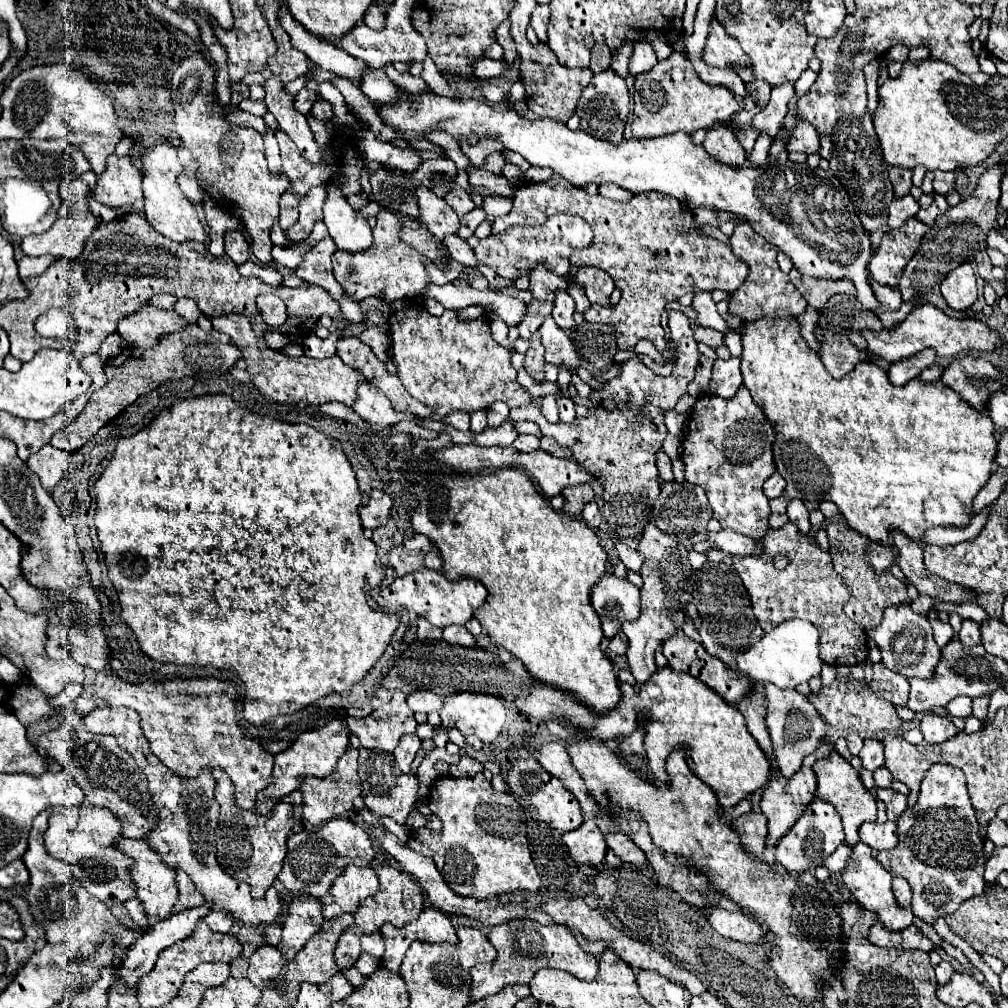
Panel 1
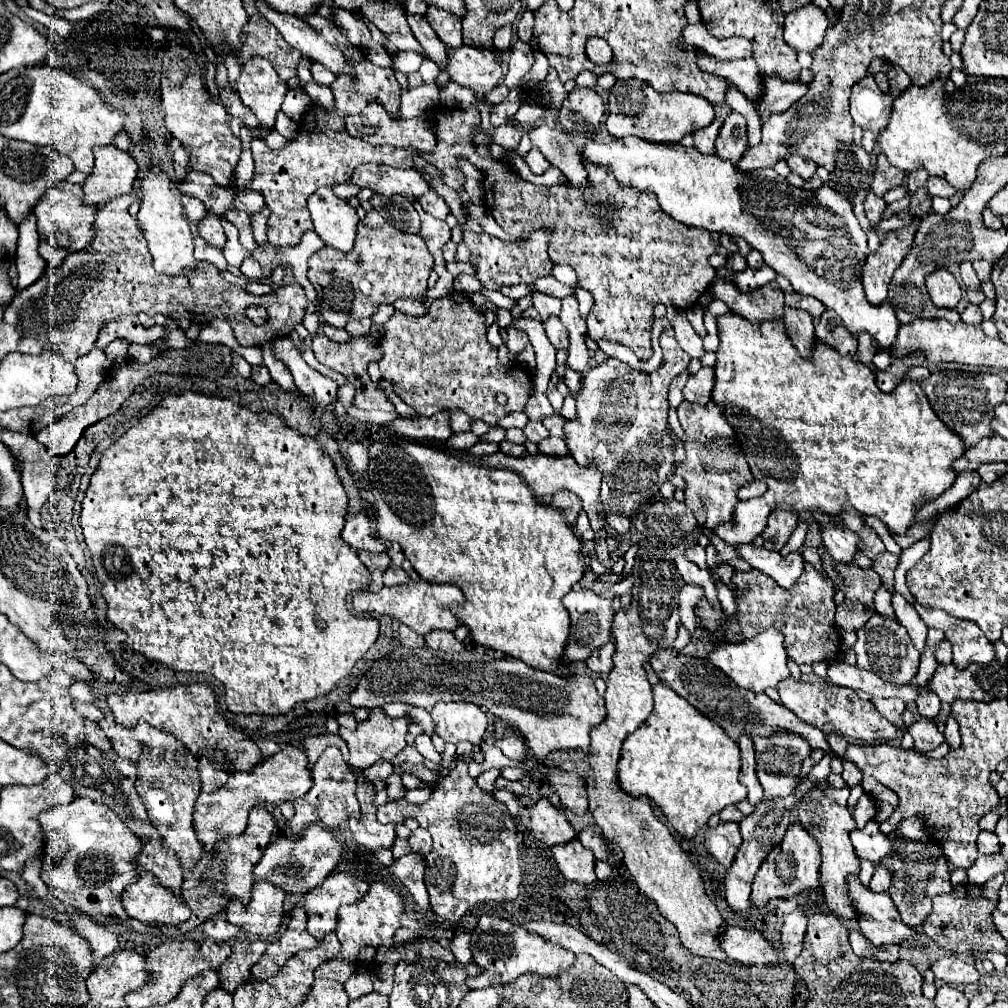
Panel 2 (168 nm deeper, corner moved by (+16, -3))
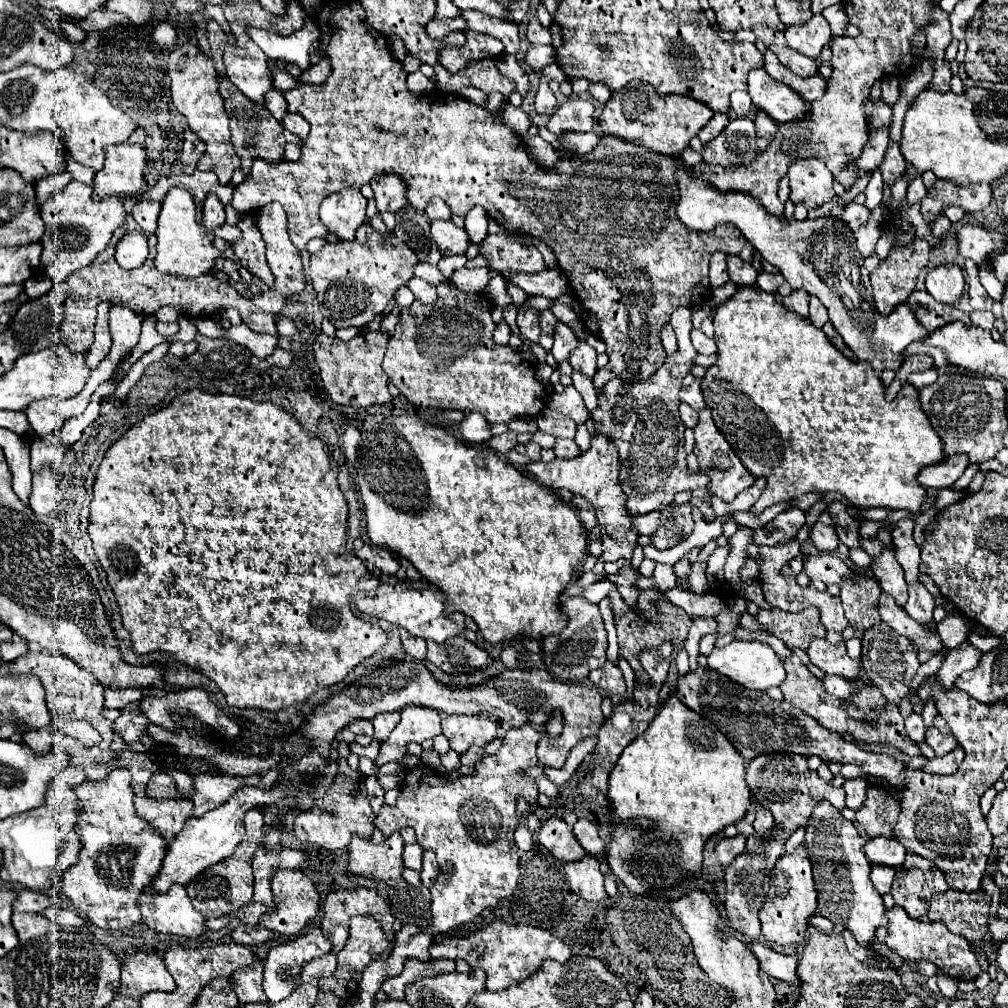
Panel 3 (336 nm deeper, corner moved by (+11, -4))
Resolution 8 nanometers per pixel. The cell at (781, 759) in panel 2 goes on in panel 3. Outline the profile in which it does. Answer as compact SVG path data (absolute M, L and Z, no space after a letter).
M761 754L749 762L747 786L751 788L757 802L771 810L775 822L779 822L787 834L795 832L799 826L807 826L809 814L819 800L829 800L837 810L845 808L845 792L843 788L835 788L833 784L823 782L817 772L809 770L807 756L801 754Z

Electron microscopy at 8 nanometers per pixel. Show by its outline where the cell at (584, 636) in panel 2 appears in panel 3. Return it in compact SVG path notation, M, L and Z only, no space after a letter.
M583 596L567 598L563 602L563 610L569 616L569 626L559 636L547 636L545 642L541 642L541 648L545 652L545 664L547 670L553 672L553 676L569 682L579 682L589 674L593 668L601 668L605 664L605 650L607 650L607 632L603 628L603 618L599 604L587 602Z

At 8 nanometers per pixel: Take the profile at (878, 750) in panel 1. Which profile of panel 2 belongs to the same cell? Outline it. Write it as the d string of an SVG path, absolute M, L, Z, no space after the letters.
M844 761L842 779L846 781L846 787L848 787L848 789L852 789L854 785L860 785L860 781L862 781L862 771L860 771L856 765L852 765L850 761Z

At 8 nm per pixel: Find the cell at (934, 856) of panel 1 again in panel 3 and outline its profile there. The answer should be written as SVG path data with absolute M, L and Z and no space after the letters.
M907 852L905 862L895 868L891 894L895 898L895 904L905 908L905 912L915 920L927 914L929 904L925 904L925 900L947 890L949 886L941 870L931 860L917 856L915 852Z

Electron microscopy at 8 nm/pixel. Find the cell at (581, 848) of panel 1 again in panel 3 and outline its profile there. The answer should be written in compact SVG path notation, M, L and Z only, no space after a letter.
M585 856L577 862L565 862L565 876L569 880L569 886L575 894L583 896L589 902L597 902L605 898L605 888L603 888L603 874L599 870L599 862L593 856Z

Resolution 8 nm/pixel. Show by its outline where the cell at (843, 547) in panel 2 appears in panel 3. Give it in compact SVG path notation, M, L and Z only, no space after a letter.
M821 512L819 520L815 522L815 526L811 530L811 540L821 552L835 552L839 548L841 542L837 540L837 530L835 530L833 518L827 512Z

